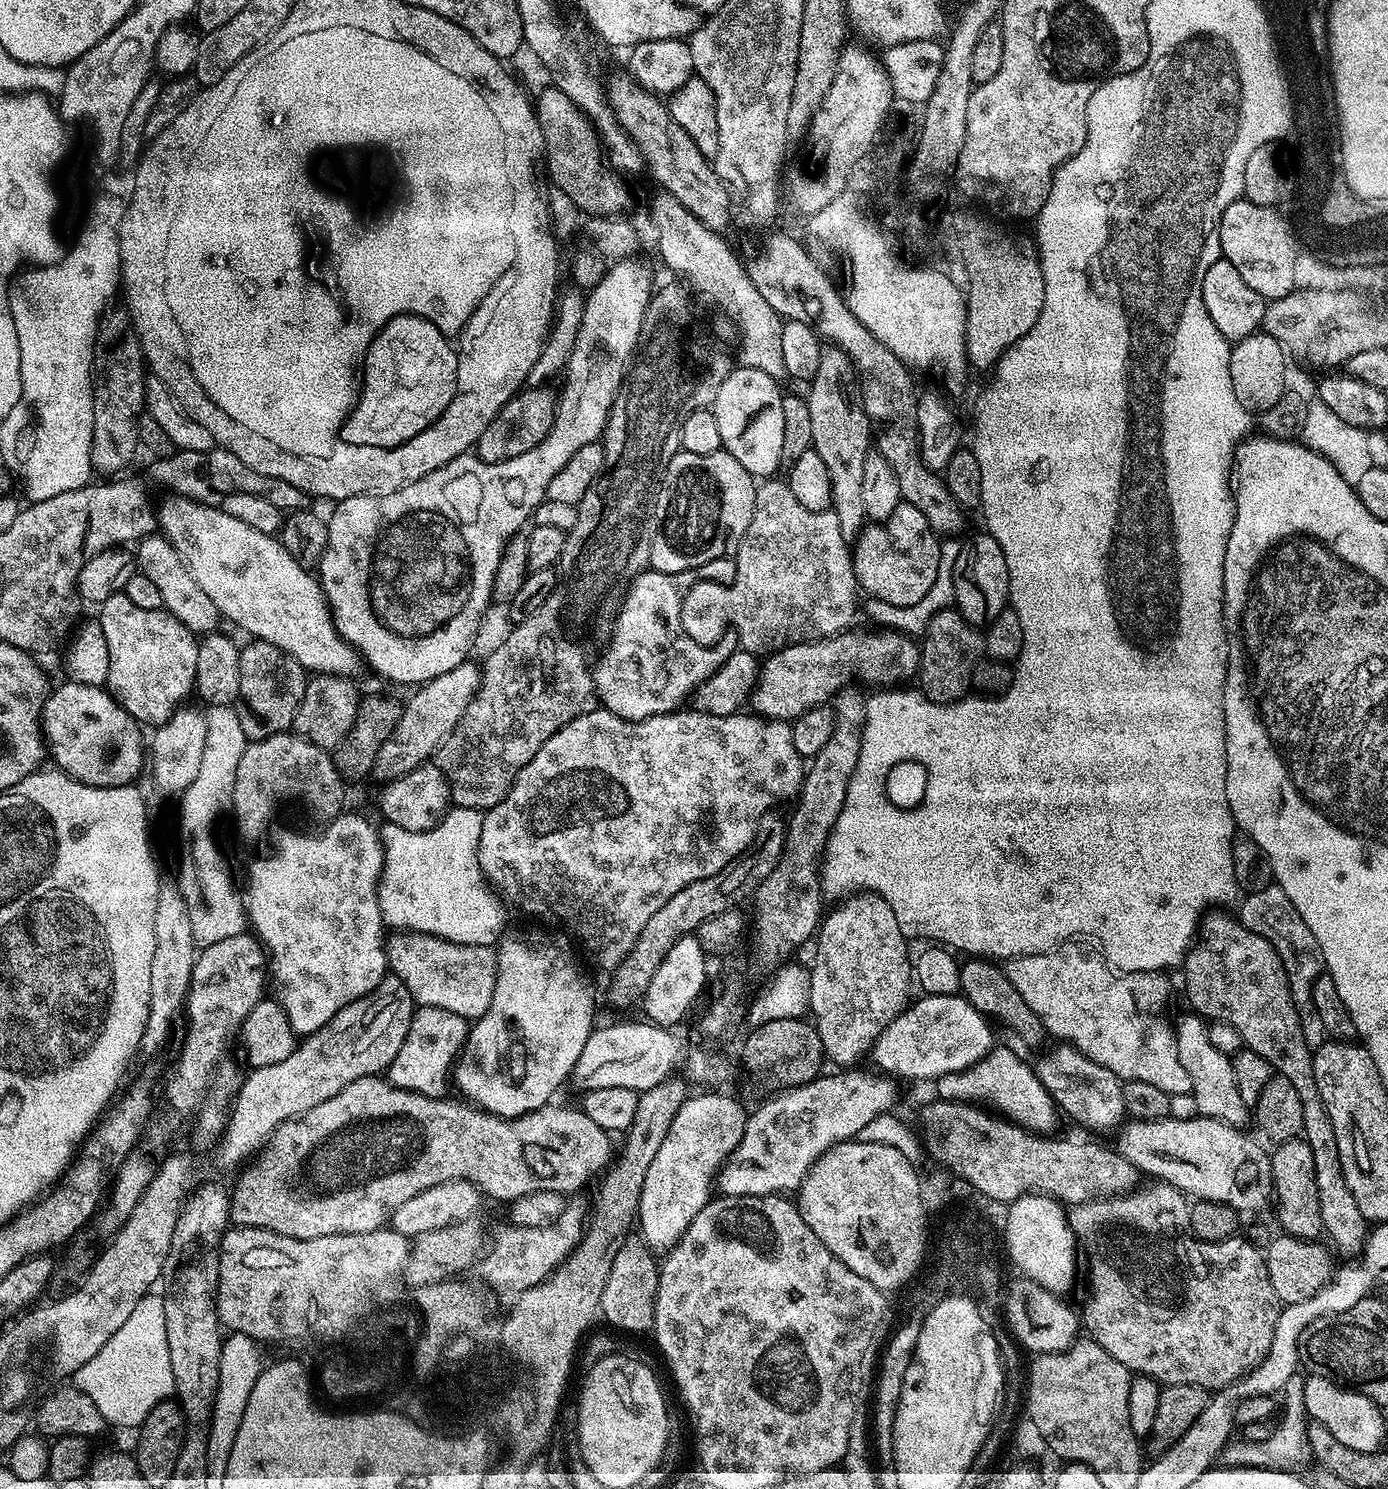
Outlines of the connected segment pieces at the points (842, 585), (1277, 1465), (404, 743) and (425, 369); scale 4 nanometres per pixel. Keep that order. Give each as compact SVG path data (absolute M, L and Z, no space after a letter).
M765 479L756 489L756 509L750 518L750 526L746 526L746 534L742 534L740 545L735 550L736 577L726 592L732 603L731 623L735 627L739 647L757 658L764 658L781 652L783 648L811 640L824 640L827 636L837 636L845 631L856 612L858 616L858 585L852 553L836 512L806 510L806 506L794 498L783 479Z
M1295 1372L1286 1382L1282 1393L1284 1399L1284 1414L1268 1438L1262 1442L1245 1440L1243 1438L1229 1439L1220 1451L1219 1463L1227 1468L1266 1468L1276 1471L1297 1471L1299 1467L1312 1460L1308 1432L1308 1411L1305 1402L1305 1382L1307 1377Z
M465 662L454 666L454 670L446 670L446 674L438 674L438 678L429 680L427 684L419 685L413 691L416 693L408 701L403 701L398 726L394 726L390 738L382 742L371 775L377 776L380 782L397 780L410 774L410 770L429 763L435 757L440 743L452 733L454 726L458 726L458 718L462 718L466 706L470 706L476 696L480 673L477 665L475 668L472 662Z
M417 316L414 320L397 320L396 324L388 324L376 337L362 361L362 384L364 393L359 393L354 407L348 413L348 419L340 426L338 433L341 440L354 446L378 446L393 448L430 427L438 417L450 406L456 397L456 379L458 378L458 354L447 335L438 326L428 328L430 322Z

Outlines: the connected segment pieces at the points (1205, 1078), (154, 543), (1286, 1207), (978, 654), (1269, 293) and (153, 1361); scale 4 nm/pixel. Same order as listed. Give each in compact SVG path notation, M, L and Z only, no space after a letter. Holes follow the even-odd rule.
M1187 1014L1175 1025L1178 1058L1182 1066L1190 1074L1191 1094L1196 1099L1196 1111L1201 1116L1209 1116L1227 1124L1244 1126L1249 1123L1250 1106L1242 1102L1242 1094L1238 1094L1238 1082L1234 1078L1232 1061L1229 1056L1214 1050L1208 1037L1208 1024L1199 1015Z
M163 534L146 536L139 541L138 548L140 548L140 556L138 552L139 571L144 572L146 578L152 579L154 586L158 586L164 608L171 616L178 618L178 622L182 622L191 632L215 633L219 629L216 627L222 624L218 606L214 606L214 602L210 602L210 597L202 590L202 586L198 586L194 578L190 578L190 570L184 565L183 558L178 554L178 550L174 550L167 536Z
M1303 1138L1279 1141L1271 1149L1274 1200L1280 1203L1280 1224L1289 1236L1315 1241L1324 1231L1318 1210L1318 1182L1314 1182L1314 1150ZM1276 1148L1276 1149L1275 1149Z
M955 607L944 608L922 633L920 650L919 691L936 704L957 704L969 695L975 666L985 655L981 629L973 628Z
M1243 198L1235 200L1220 219L1220 250L1223 259L1229 260L1242 274L1253 290L1258 290L1265 301L1271 302L1290 294L1297 287L1296 240L1292 228L1276 213L1275 207L1258 206Z
M149 1294L134 1306L122 1330L76 1372L74 1387L85 1392L98 1406L98 1414L109 1424L120 1428L139 1429L140 1423L163 1400L175 1393L176 1383L170 1370L170 1350L166 1346L166 1314L164 1298Z

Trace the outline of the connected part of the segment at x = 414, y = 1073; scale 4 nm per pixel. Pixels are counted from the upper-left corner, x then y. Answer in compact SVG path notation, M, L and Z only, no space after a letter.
M417 1007L412 1013L410 1030L402 1042L402 1050L394 1062L386 1069L386 1079L399 1088L418 1092L423 1096L443 1097L450 1084L450 1073L464 1050L470 1031L469 1021L441 1008Z

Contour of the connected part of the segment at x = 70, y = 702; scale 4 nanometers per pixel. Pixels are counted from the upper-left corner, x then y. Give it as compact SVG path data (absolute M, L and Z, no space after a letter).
M63 682L51 689L44 702L42 730L50 756L56 759L55 767L73 780L95 788L123 788L146 768L146 740L140 737L141 725L115 700L112 693L100 686L86 686Z

